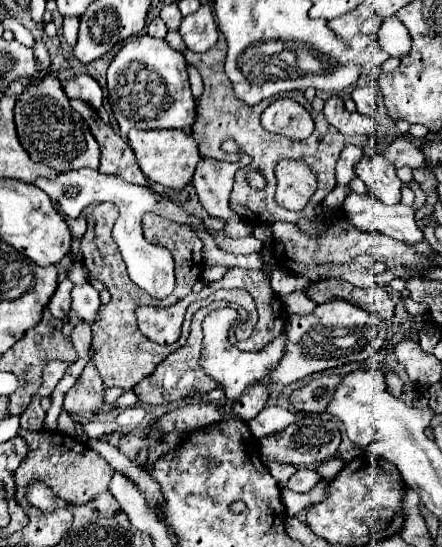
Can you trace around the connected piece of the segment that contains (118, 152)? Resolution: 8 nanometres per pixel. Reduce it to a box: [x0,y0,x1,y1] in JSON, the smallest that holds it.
[71,100,149,186]

